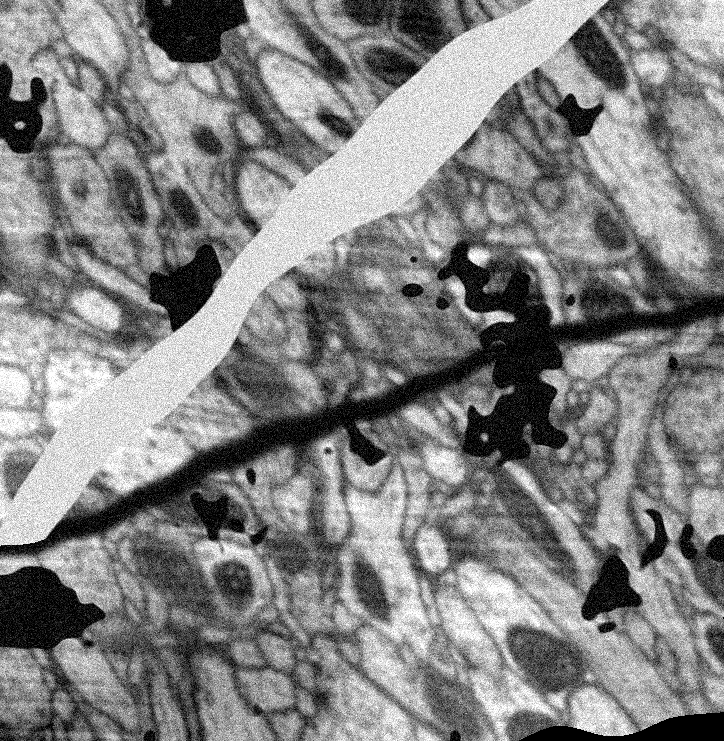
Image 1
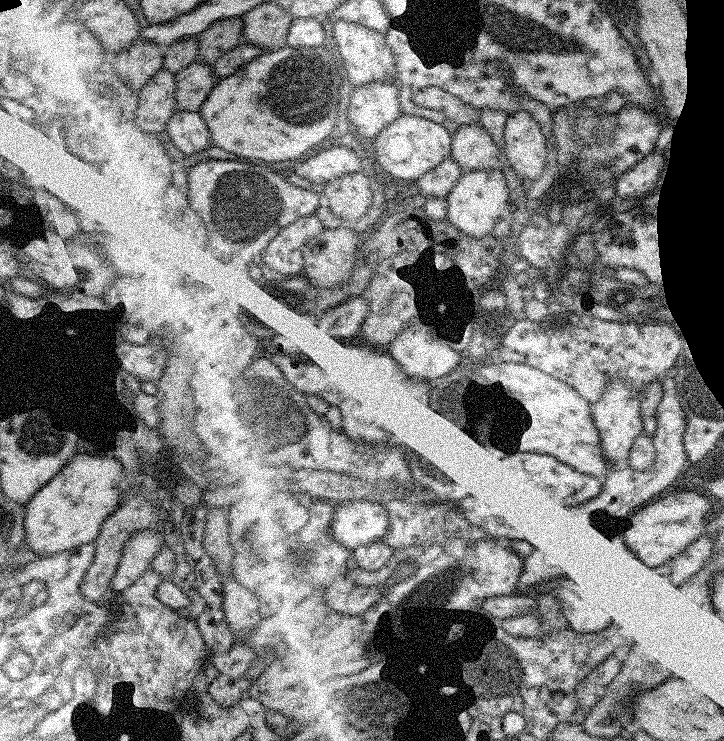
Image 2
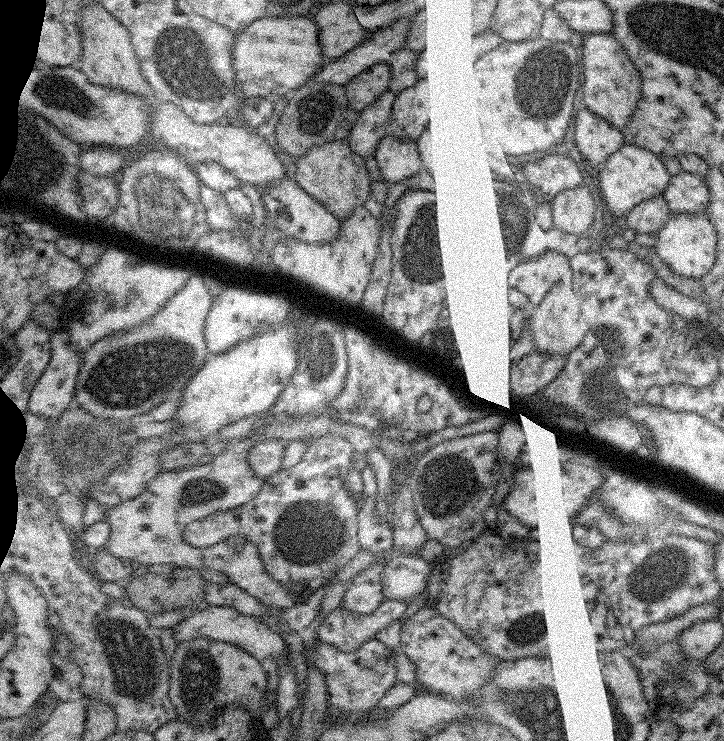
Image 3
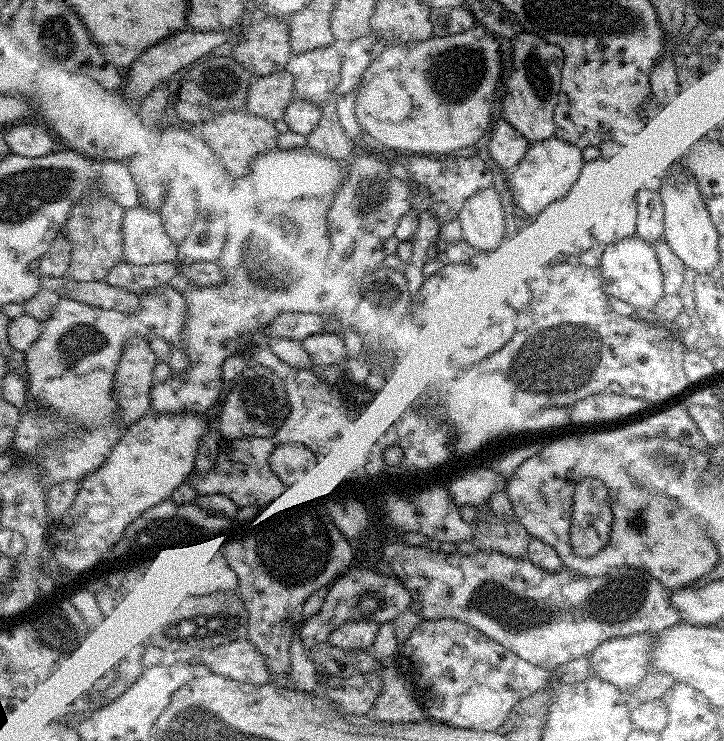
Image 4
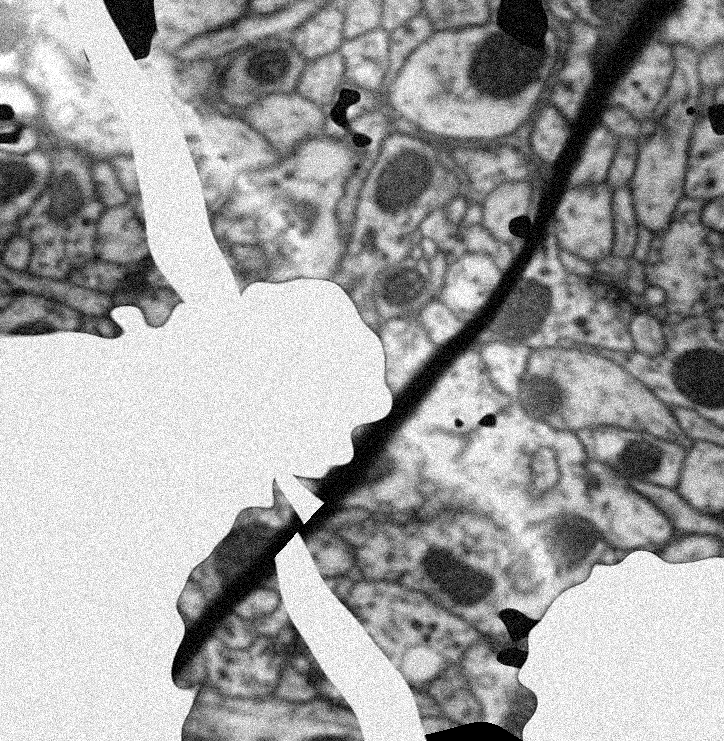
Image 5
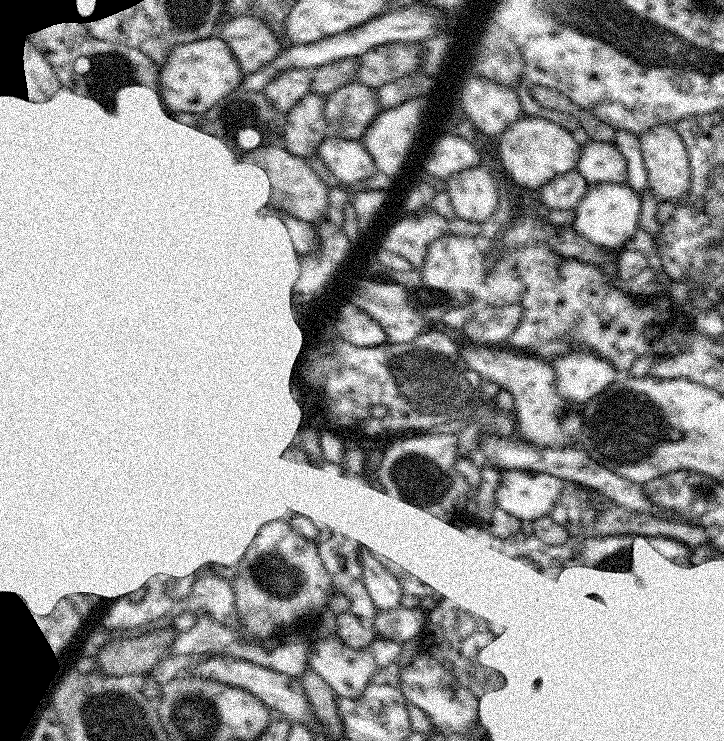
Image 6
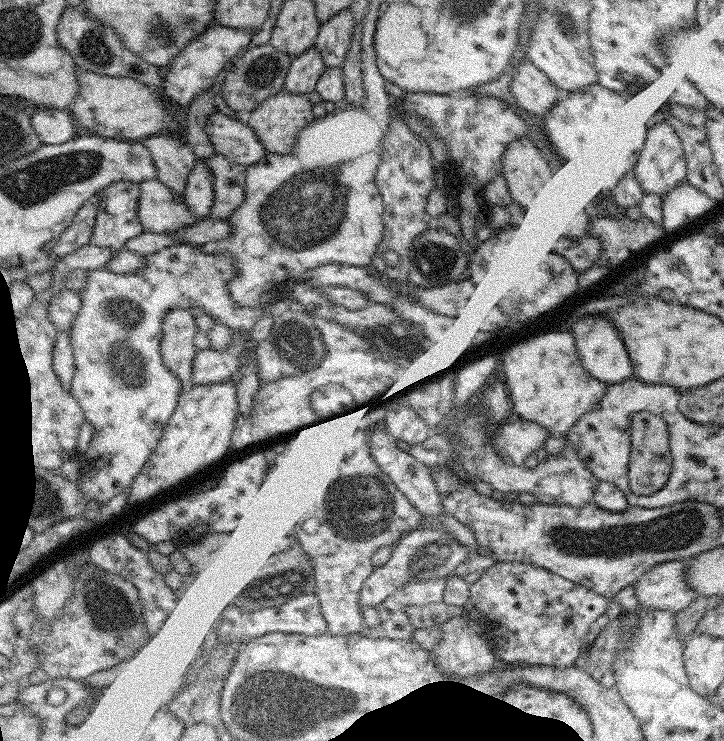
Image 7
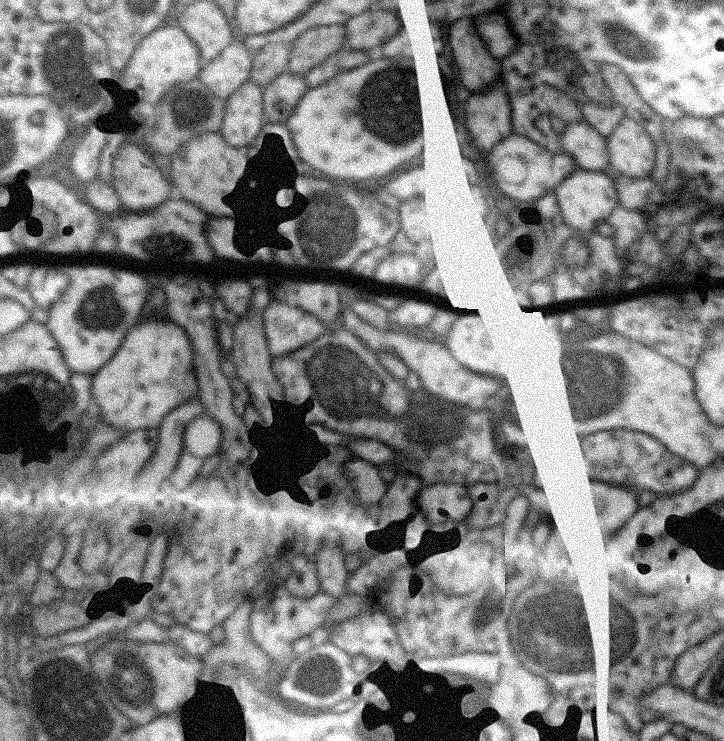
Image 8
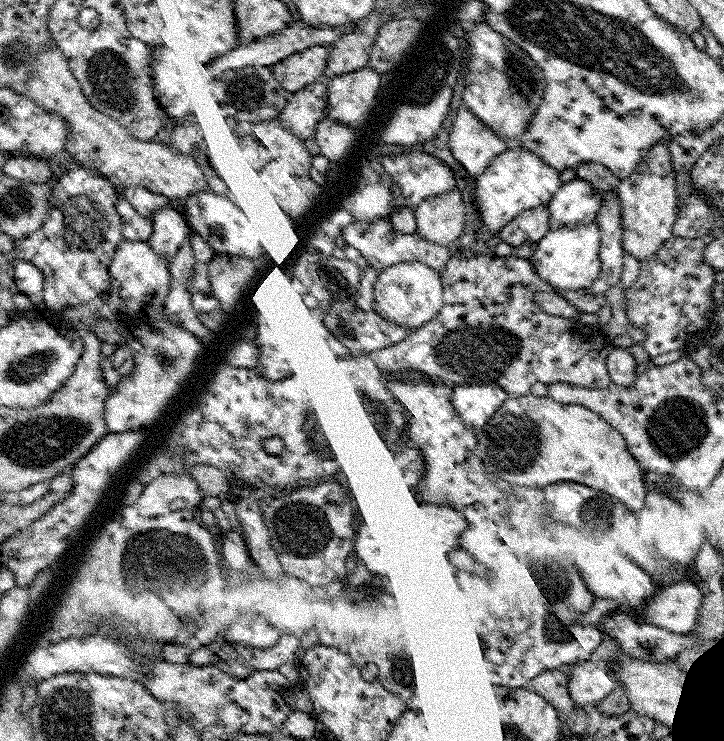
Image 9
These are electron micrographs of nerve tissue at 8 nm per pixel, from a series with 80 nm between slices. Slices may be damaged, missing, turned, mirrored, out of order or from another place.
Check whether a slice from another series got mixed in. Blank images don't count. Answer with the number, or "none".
1

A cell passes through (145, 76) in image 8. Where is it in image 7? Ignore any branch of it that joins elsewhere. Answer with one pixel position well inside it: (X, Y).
(157, 13)

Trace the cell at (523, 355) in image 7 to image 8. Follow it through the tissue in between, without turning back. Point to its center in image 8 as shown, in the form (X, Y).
(439, 374)

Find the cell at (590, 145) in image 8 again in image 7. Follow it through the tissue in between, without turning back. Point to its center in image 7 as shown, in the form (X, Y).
(663, 161)

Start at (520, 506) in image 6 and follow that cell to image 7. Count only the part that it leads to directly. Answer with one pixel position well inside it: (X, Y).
(520, 439)

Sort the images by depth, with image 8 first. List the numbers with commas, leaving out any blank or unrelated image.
8, 2, 6, 3, 9, 5, 4, 7

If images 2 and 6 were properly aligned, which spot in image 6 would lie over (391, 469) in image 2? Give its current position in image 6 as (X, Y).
(568, 446)

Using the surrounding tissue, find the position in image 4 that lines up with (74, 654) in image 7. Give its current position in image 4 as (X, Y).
(14, 673)

